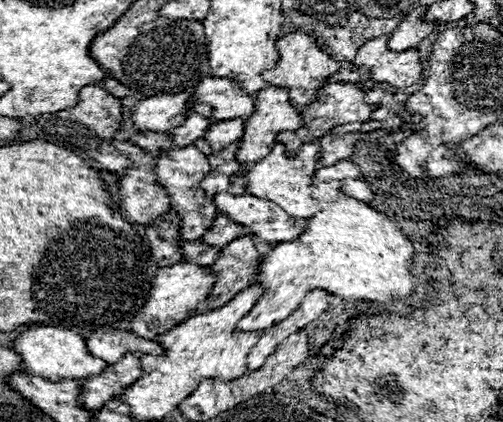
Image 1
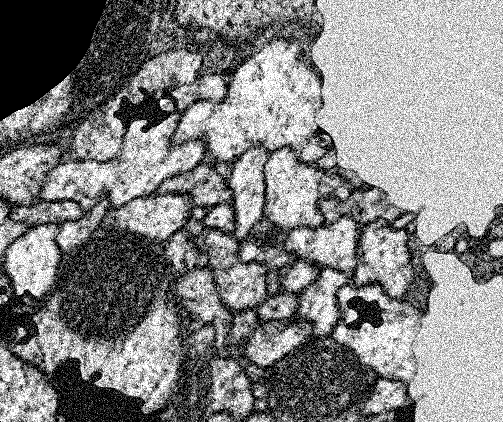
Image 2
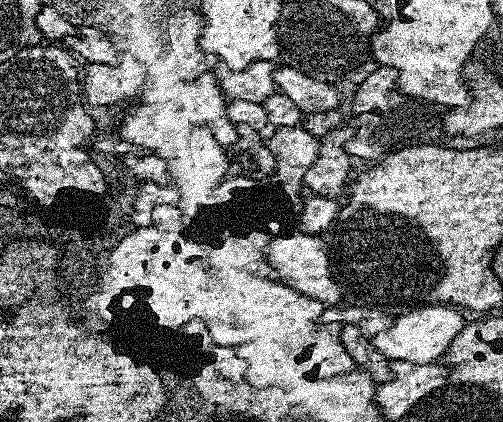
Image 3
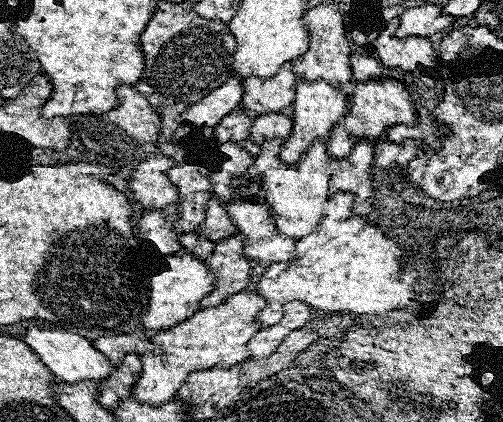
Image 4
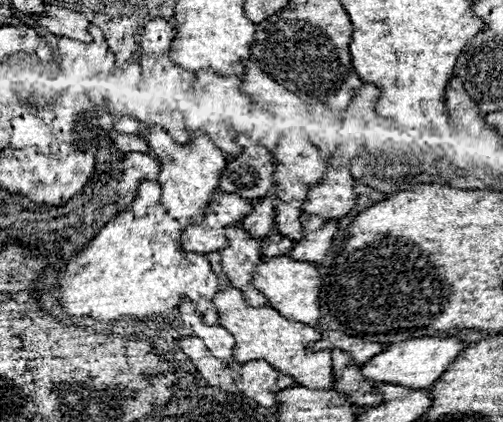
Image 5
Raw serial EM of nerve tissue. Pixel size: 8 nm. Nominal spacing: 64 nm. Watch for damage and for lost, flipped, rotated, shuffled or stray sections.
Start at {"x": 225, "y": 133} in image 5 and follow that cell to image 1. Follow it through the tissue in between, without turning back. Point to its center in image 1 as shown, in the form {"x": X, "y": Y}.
{"x": 272, "y": 115}

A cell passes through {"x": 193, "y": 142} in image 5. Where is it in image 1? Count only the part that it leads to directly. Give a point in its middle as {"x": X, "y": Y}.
{"x": 283, "y": 181}

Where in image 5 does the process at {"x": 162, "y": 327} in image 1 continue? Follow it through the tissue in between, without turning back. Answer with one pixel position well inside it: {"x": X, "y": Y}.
{"x": 290, "y": 288}

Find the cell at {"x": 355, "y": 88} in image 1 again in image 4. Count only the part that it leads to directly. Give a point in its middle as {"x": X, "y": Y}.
{"x": 395, "y": 102}

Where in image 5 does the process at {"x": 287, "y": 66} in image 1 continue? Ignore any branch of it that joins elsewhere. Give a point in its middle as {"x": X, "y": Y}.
{"x": 159, "y": 79}

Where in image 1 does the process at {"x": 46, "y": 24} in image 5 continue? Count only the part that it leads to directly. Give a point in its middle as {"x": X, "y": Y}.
{"x": 410, "y": 32}

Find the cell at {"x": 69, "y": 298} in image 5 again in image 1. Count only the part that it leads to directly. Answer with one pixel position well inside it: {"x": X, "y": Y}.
{"x": 361, "y": 251}

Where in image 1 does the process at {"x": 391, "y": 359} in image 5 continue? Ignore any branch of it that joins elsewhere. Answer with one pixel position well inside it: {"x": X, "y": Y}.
{"x": 54, "y": 354}

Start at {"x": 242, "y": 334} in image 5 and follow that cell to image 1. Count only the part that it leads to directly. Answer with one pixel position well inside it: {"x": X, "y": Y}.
{"x": 205, "y": 345}

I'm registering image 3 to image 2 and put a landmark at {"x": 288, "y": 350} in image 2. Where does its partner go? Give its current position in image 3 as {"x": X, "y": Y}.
{"x": 317, "y": 78}

